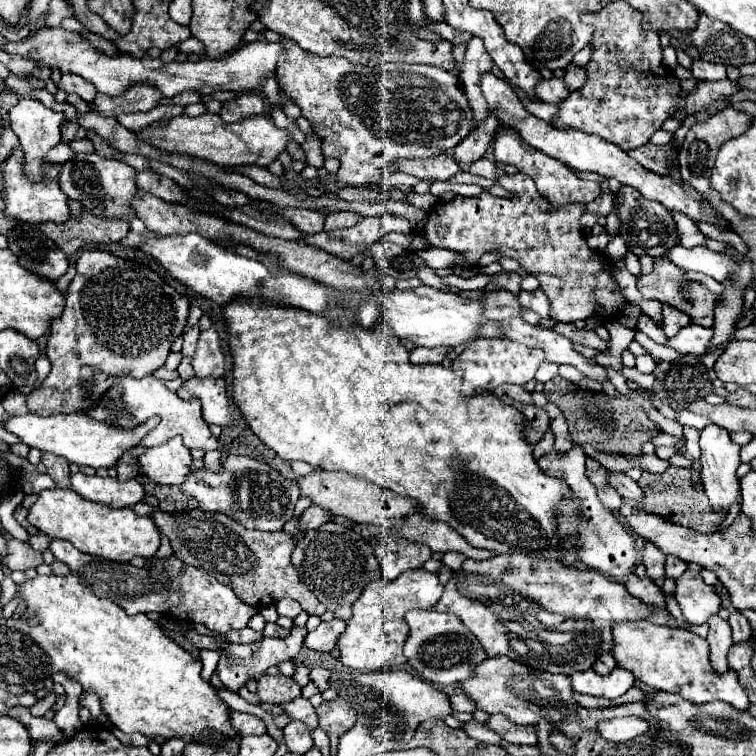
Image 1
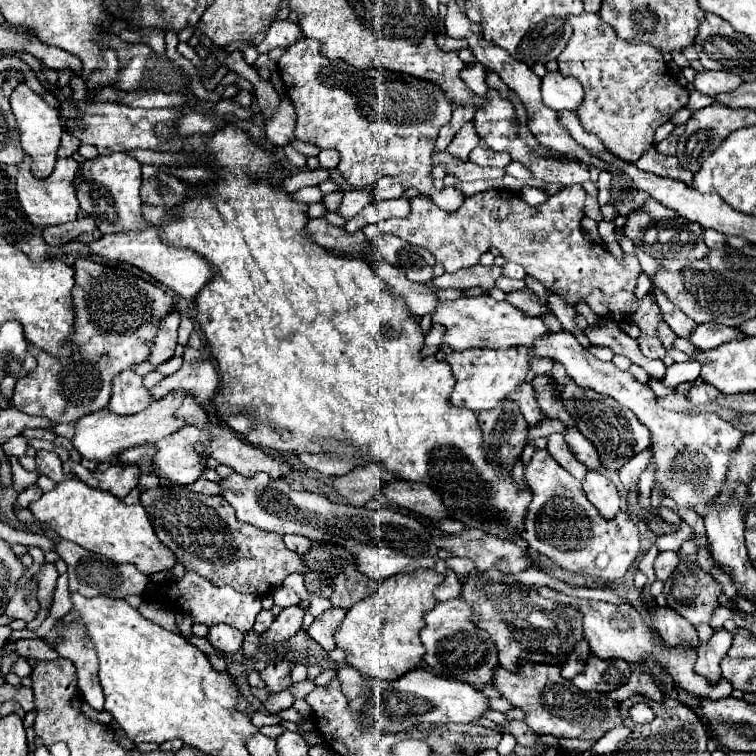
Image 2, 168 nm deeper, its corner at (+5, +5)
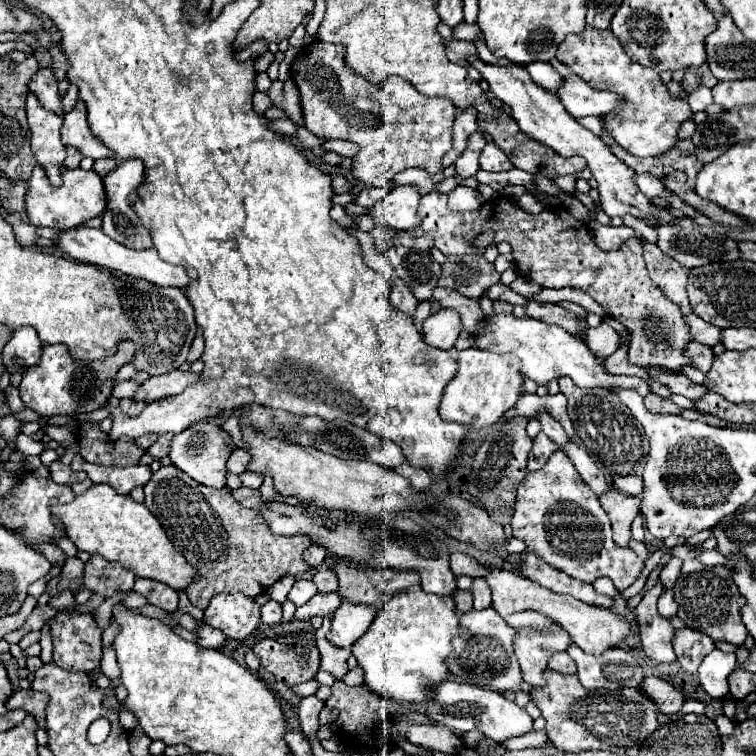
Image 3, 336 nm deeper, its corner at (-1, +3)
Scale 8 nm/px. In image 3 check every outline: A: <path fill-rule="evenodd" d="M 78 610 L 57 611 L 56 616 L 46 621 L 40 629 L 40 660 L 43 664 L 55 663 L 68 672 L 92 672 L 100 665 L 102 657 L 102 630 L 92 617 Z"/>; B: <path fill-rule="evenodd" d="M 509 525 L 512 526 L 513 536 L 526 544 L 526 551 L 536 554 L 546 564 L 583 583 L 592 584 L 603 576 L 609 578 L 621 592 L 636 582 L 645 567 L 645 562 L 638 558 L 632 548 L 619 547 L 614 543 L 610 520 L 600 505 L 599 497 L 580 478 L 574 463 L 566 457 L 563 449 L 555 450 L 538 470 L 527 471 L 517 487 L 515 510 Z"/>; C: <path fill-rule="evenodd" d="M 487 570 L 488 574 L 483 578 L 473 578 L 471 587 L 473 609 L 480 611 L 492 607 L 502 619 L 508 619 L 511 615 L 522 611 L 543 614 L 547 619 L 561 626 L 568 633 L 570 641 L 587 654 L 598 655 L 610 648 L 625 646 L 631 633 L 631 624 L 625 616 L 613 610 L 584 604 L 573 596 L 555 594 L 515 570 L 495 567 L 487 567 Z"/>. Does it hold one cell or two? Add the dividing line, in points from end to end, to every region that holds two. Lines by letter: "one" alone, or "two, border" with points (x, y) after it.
A: two, border (48, 620), (46, 628), (52, 644), (53, 662)
B: one
C: two, border (482, 578), (490, 590), (491, 606)

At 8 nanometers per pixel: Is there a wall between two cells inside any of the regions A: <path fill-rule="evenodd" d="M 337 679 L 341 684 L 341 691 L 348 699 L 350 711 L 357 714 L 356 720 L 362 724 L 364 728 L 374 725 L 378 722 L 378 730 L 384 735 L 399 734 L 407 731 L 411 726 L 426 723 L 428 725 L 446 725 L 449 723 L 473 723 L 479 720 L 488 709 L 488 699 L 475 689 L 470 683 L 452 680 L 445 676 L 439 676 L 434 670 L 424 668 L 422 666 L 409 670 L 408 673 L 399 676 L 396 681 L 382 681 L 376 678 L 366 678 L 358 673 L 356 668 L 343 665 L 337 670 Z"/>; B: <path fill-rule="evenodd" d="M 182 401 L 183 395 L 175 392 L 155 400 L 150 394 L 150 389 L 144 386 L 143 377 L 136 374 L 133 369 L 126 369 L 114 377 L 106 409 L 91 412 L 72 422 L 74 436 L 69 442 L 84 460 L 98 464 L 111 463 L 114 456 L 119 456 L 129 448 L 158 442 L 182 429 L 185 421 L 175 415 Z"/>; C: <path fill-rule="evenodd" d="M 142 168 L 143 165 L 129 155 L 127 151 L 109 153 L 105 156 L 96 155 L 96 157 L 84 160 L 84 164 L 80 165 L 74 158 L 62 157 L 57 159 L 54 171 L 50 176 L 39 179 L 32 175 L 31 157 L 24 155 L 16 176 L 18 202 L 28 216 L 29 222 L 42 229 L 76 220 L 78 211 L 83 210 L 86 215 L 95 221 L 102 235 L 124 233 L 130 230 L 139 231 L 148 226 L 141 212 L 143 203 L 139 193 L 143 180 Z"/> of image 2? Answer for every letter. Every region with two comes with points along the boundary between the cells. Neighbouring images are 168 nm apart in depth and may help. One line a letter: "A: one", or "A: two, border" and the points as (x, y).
A: one
B: two, border (155, 400), (140, 411), (132, 414), (117, 414), (106, 409)
C: two, border (79, 165), (75, 173), (73, 186), (75, 188), (75, 198), (81, 209)

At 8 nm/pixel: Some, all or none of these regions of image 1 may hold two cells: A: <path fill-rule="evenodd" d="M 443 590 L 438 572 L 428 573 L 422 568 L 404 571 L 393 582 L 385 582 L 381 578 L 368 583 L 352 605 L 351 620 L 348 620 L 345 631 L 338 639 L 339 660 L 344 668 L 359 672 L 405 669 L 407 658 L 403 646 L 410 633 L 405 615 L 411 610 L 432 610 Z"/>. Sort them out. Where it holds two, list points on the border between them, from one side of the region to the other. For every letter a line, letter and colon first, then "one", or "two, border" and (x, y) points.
A: one

